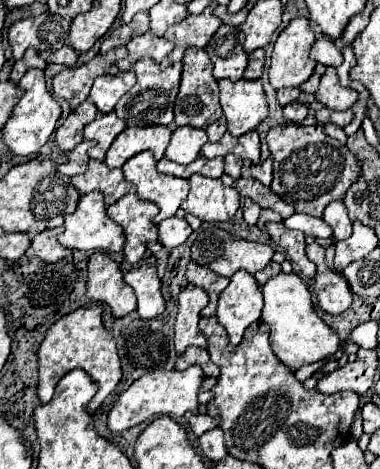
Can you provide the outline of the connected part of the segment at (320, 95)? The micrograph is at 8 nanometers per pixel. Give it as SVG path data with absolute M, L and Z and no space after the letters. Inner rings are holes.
M327 67L327 71L321 77L321 85L315 93L315 99L329 109L341 111L341 109L353 107L353 103L359 99L359 93L349 89L349 87L343 87L339 83L335 67Z

